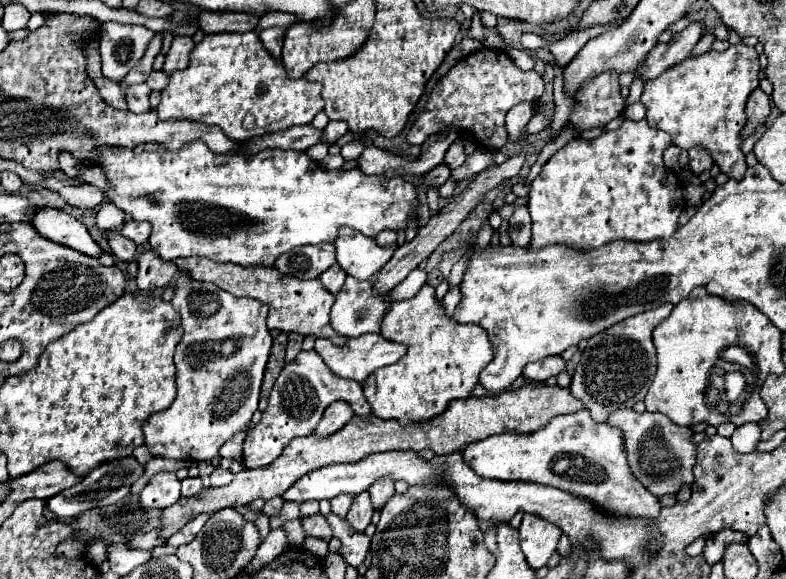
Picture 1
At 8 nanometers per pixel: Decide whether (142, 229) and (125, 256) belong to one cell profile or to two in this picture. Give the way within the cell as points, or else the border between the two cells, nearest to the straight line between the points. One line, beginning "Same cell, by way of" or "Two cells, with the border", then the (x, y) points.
Two cells, with the border (119, 232), (120, 234), (122, 234), (122, 236), (125, 236), (126, 238), (133, 240), (137, 245)

